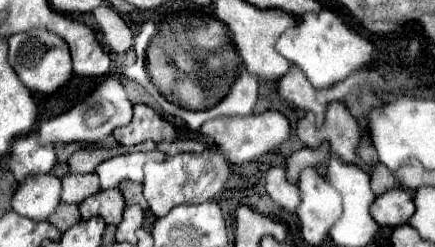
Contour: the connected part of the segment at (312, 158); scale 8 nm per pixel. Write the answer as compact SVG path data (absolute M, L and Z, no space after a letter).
M322 144L320 148L312 150L312 148L304 148L294 152L288 160L286 160L286 178L290 178L290 182L298 182L298 174L306 168L316 168L316 166L324 166L328 160L332 158L330 154L330 146Z

